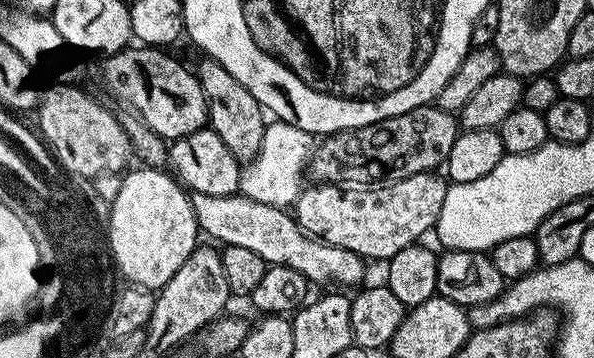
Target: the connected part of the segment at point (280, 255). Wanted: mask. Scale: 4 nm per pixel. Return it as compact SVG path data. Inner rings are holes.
M189 193L189 202L191 203L191 207L193 208L193 214L195 215L195 219L197 220L198 230L202 234L205 233L210 237L208 239L210 242L218 243L217 241L221 241L220 244L222 246L230 245L231 247L247 247L247 251L255 251L255 255L259 255L259 259L263 259L266 263L266 266L270 265L278 265L279 267L291 267L291 271L299 271L299 275L303 275L305 278L309 280L314 286L317 285L329 285L325 287L345 287L341 285L357 285L360 286L362 282L361 280L365 277L365 265L367 266L366 258L360 257L358 253L355 251L347 251L347 247L335 247L331 243L327 243L326 241L319 240L318 237L311 237L308 233L305 233L301 228L297 225L296 216L288 208L280 209L279 207L275 207L274 205L268 205L267 203L259 203L255 199L251 199L250 197L242 197L240 195L234 195L231 197L224 197L223 195L203 195L202 193Z

